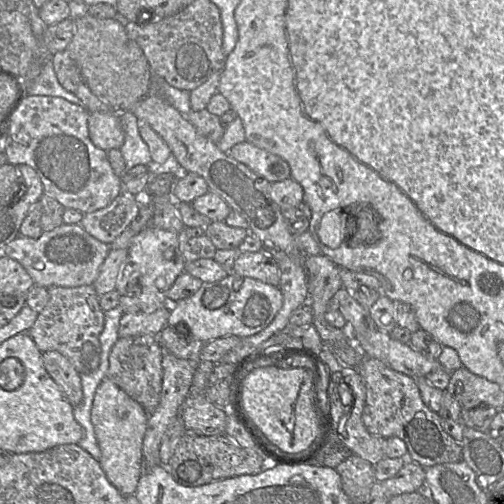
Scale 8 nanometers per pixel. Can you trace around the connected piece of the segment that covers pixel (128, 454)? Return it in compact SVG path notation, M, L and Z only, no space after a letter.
M105 377L96 389L90 417L101 451L99 463L107 479L122 495L134 494L143 474L143 438L149 414L138 402Z

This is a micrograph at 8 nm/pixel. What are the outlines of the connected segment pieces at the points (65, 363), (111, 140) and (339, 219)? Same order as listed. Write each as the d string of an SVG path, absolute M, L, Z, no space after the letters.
M57 351L43 352L42 359L48 374L61 388L68 402L75 408L83 398L79 373L68 358Z
M90 112L88 130L92 143L102 150L120 149L123 145L125 134L119 112Z
M336 208L325 213L319 223L317 234L320 241L330 248L338 248L342 245L349 234L349 224L352 218L348 216L348 209Z

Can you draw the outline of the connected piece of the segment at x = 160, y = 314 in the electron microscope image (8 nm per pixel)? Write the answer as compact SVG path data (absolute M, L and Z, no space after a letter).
M170 304L161 306L152 312L124 313L120 318L118 336L129 337L141 334L157 336L168 326Z

